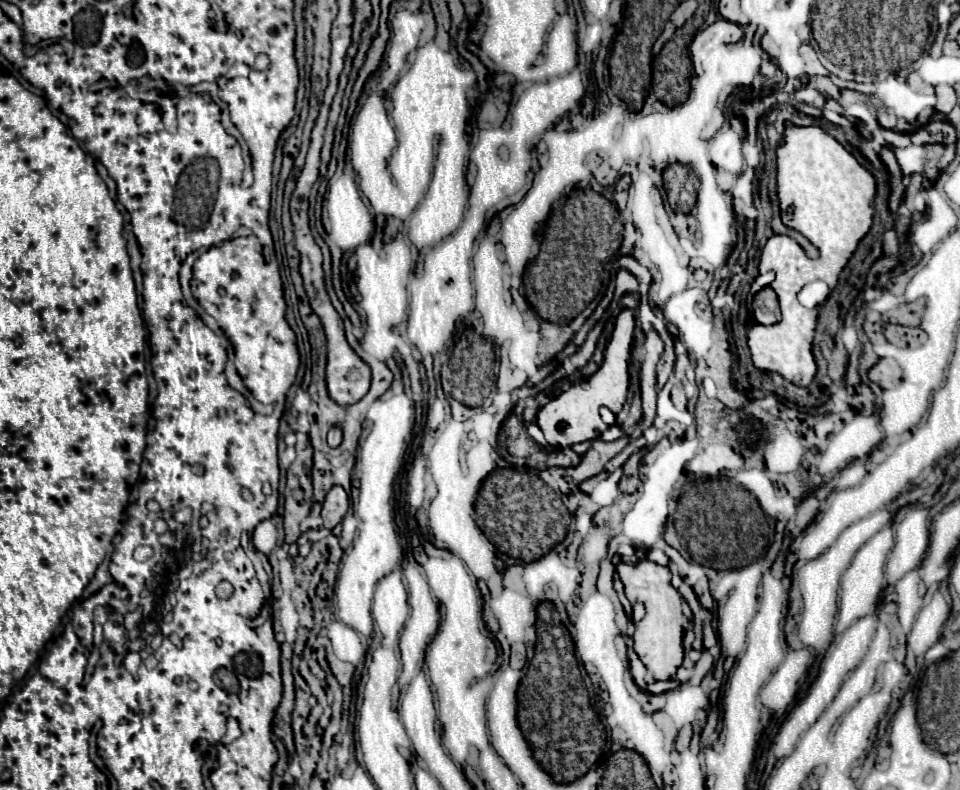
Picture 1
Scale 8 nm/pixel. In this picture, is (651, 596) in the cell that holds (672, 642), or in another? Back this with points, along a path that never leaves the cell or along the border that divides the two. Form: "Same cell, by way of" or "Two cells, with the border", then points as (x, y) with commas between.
Same cell, by way of (666, 619)

